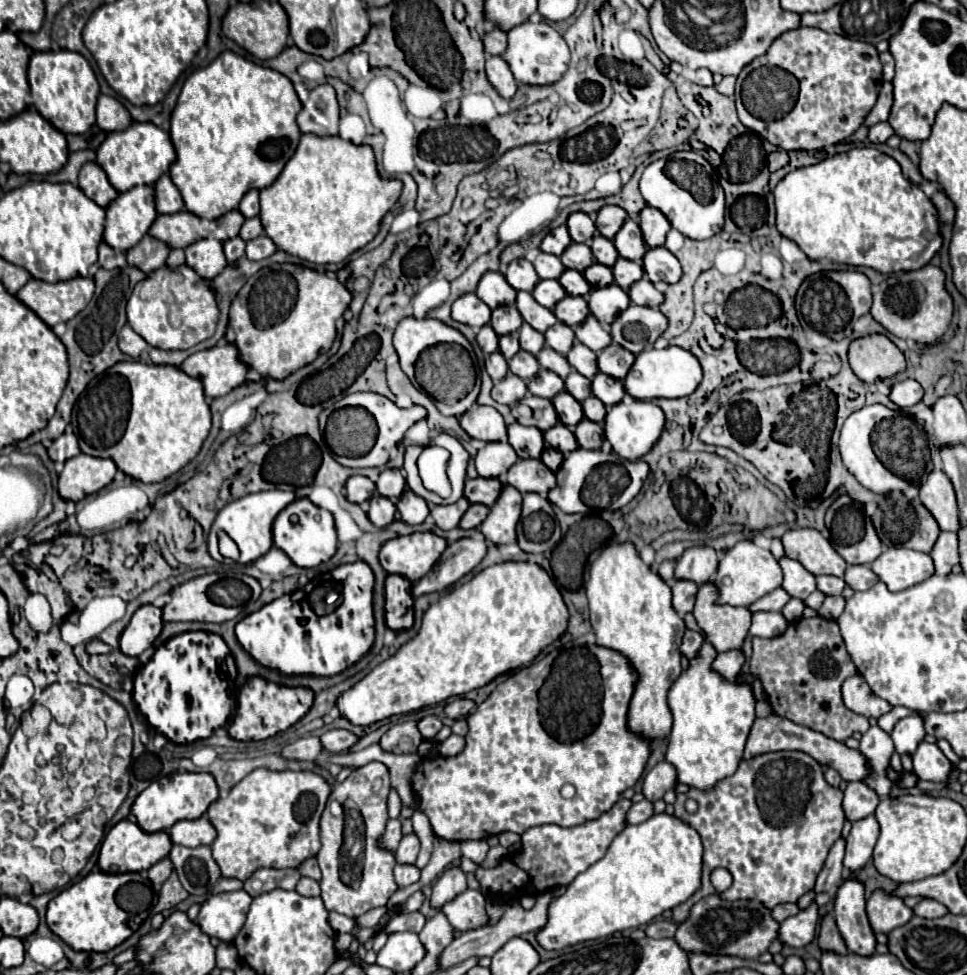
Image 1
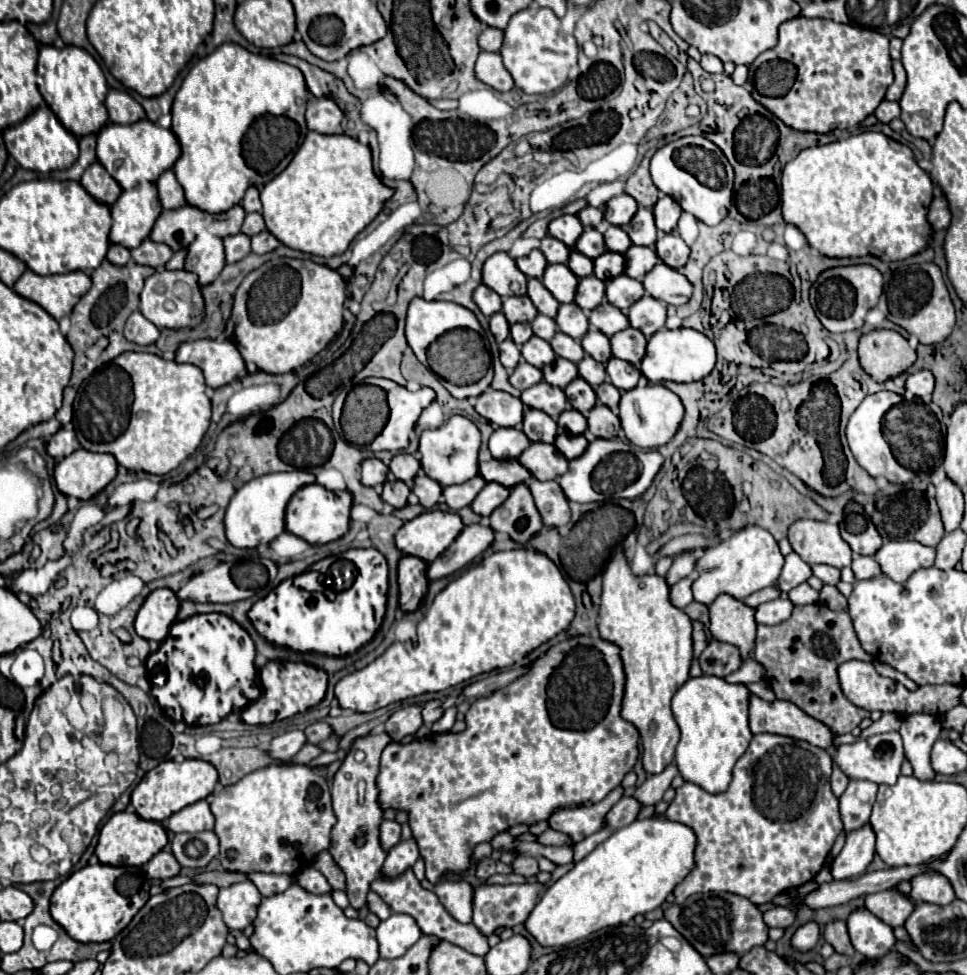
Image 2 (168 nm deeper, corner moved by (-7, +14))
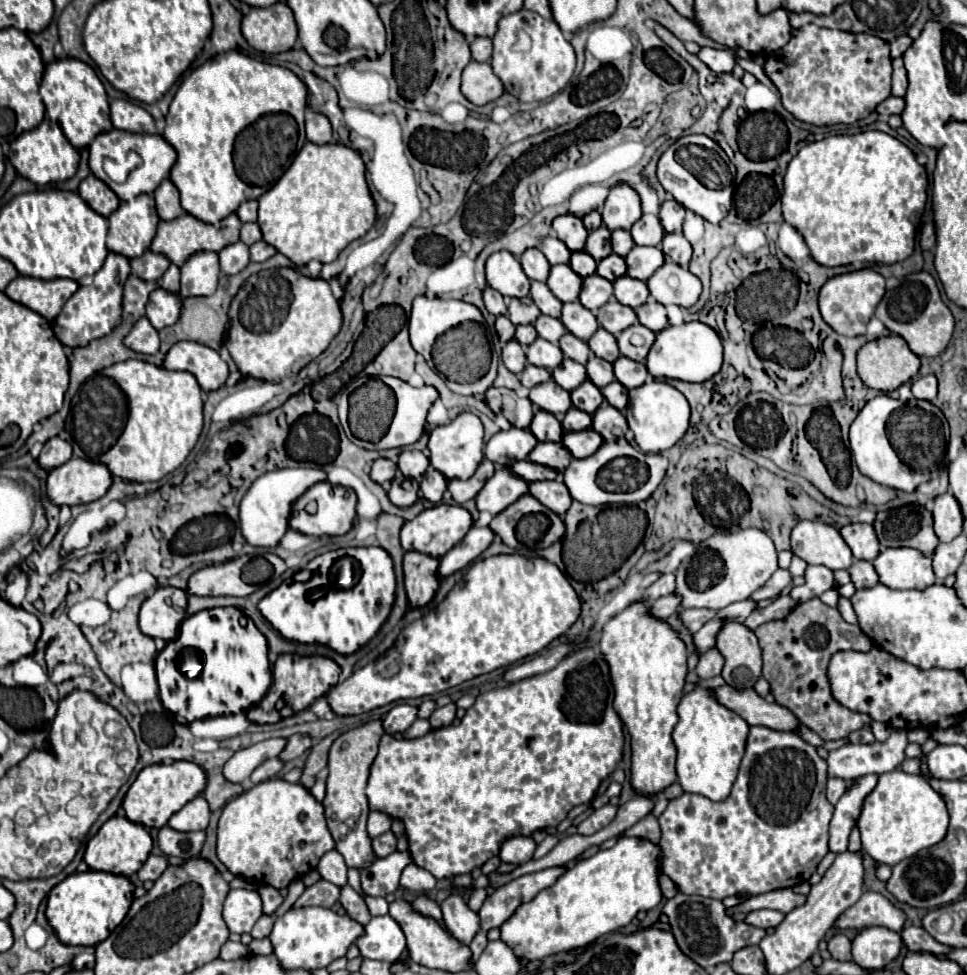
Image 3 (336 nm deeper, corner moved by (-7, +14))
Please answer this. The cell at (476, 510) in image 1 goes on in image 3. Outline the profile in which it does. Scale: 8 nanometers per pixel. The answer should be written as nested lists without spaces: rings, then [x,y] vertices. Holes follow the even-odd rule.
[[[497,468],[497,472],[487,480],[483,490],[477,494],[477,510],[479,512],[491,512],[493,516],[499,514],[503,508],[513,504],[523,492],[529,490],[529,484],[525,480],[519,480],[507,472],[507,468]]]

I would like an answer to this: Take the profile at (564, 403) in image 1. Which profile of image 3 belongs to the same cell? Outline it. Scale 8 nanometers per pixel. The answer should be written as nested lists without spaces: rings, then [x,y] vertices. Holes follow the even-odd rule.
[[[585,380],[581,386],[571,390],[571,400],[573,400],[575,408],[579,408],[579,410],[583,410],[587,414],[593,414],[601,404],[603,394],[591,380]]]

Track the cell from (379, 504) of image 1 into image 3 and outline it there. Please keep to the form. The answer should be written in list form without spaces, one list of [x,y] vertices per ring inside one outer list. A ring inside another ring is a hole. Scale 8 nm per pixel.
[[[397,472],[397,476],[391,480],[391,488],[387,494],[395,506],[407,508],[413,502],[417,502],[417,498],[419,498],[419,484]]]

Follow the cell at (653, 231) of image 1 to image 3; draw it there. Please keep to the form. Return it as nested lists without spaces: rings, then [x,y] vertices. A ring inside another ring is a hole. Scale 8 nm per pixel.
[[[667,198],[661,204],[661,212],[659,212],[659,220],[665,228],[665,232],[681,232],[681,224],[685,218],[685,208],[675,202],[673,198]]]

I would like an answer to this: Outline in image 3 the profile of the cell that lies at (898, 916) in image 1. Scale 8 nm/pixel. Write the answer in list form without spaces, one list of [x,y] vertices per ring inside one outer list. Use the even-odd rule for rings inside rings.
[[[863,892],[863,896],[837,918],[835,926],[853,930],[863,930],[867,926],[885,926],[889,930],[901,932],[905,920],[905,912],[895,908],[883,894]]]

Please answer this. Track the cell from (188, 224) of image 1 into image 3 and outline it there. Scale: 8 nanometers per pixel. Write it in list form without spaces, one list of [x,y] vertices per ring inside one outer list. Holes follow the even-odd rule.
[[[183,214],[175,220],[161,220],[157,234],[151,242],[151,250],[165,254],[173,264],[183,264],[187,256],[197,250],[221,250],[229,242],[239,238],[237,226],[225,226],[223,238],[213,224],[207,224],[191,214]]]

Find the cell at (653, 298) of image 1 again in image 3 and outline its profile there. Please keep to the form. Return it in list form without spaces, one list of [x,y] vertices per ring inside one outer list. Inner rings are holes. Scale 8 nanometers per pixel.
[[[665,260],[663,268],[659,268],[651,280],[647,280],[647,286],[651,296],[663,306],[677,304],[689,308],[699,300],[701,294],[699,278],[671,260]]]

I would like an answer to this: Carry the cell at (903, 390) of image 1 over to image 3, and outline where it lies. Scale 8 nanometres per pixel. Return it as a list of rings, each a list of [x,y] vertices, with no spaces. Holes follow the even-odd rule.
[[[927,374],[927,376],[921,376],[917,378],[913,384],[911,384],[911,390],[913,390],[913,396],[919,398],[919,400],[933,400],[937,396],[937,378],[933,374]]]

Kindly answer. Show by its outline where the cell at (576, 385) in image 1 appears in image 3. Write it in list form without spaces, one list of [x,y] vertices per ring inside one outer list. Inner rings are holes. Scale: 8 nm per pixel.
[[[595,354],[589,356],[589,362],[585,364],[585,370],[587,370],[587,378],[589,378],[597,388],[603,388],[603,386],[607,386],[609,382],[615,380],[615,376],[613,376],[613,366],[611,366],[607,360],[597,358]]]

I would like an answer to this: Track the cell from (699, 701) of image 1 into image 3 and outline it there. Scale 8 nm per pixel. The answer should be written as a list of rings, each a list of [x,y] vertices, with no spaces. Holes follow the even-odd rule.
[[[697,686],[685,694],[677,706],[679,722],[673,730],[673,740],[677,746],[677,776],[685,792],[701,794],[709,800],[725,800],[737,778],[737,768],[745,752],[745,742],[749,734],[749,724],[725,708],[713,688]]]

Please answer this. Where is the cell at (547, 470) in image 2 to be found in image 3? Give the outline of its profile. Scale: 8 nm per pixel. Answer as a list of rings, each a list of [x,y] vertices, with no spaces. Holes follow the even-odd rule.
[[[537,442],[537,446],[531,450],[529,460],[547,468],[553,468],[557,472],[563,472],[567,468],[567,464],[573,460],[571,452],[567,452],[567,448],[563,448],[561,442]]]

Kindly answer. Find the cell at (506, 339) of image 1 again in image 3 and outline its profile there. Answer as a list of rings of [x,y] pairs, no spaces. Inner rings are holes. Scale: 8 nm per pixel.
[[[527,324],[527,326],[517,326],[515,340],[517,340],[523,348],[527,348],[535,338],[537,338],[537,330],[535,330],[531,324]]]

